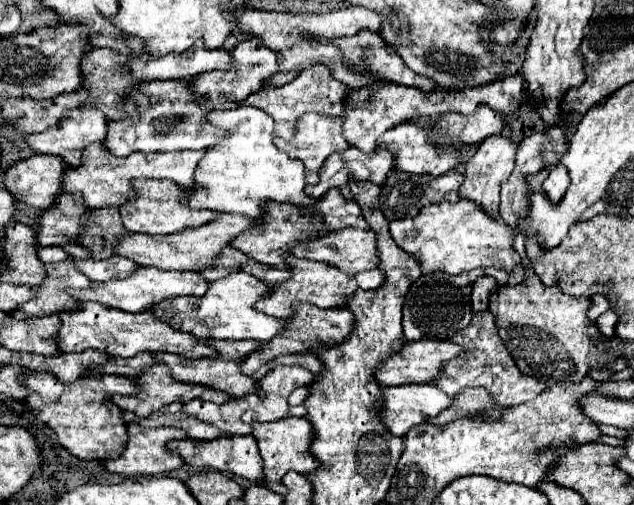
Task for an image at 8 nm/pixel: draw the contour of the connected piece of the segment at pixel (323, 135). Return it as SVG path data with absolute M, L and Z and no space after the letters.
M304 113L296 123L294 139L284 143L290 157L304 161L306 183L316 185L318 171L332 153L346 151L350 143L342 135L342 117L324 117L318 113Z

